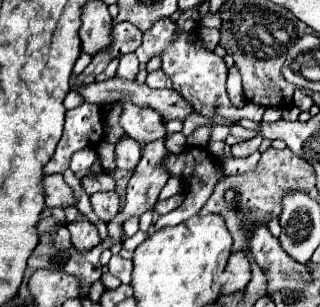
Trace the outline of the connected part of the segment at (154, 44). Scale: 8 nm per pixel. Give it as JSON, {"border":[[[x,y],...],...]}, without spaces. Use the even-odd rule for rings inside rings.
{"border":[[[163,18],[163,20],[155,22],[151,26],[151,30],[147,30],[143,34],[141,46],[135,50],[139,62],[146,64],[155,54],[159,54],[163,58],[163,72],[171,78],[175,92],[179,92],[193,106],[193,110],[203,116],[211,118],[219,114],[219,116],[231,118],[231,120],[244,118],[254,122],[262,121],[265,112],[263,106],[255,105],[252,102],[252,108],[235,108],[231,104],[227,90],[225,90],[227,68],[225,68],[223,58],[205,50],[195,32],[185,32],[185,34],[179,34],[177,38],[173,38],[173,32],[175,32],[173,20]]]}

